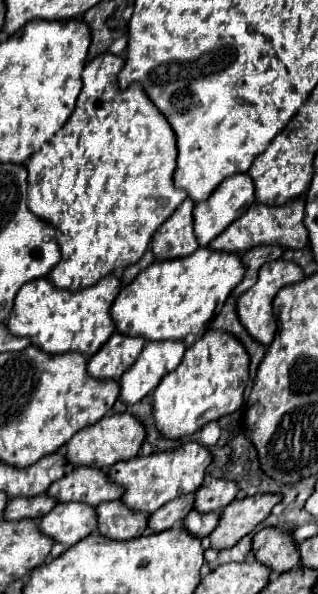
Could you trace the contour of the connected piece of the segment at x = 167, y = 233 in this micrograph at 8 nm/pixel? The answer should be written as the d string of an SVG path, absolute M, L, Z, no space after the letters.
M186 199L172 213L172 217L154 233L150 249L156 261L186 257L200 247L192 229L192 209L194 201Z

